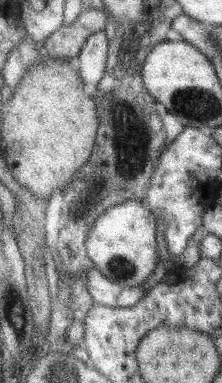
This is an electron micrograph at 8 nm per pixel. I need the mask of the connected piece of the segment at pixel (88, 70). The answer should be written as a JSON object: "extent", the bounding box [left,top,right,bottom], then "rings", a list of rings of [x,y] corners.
{"extent":[79,30,109,86],"rings":[[[107,30],[93,32],[81,55],[79,55],[79,75],[86,85],[98,86],[104,79],[109,56],[109,39]]]}

